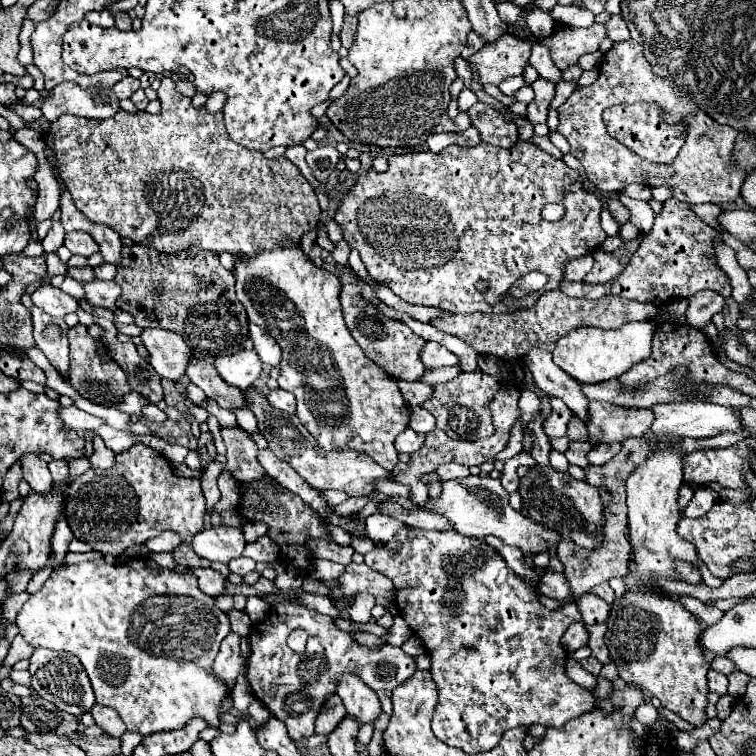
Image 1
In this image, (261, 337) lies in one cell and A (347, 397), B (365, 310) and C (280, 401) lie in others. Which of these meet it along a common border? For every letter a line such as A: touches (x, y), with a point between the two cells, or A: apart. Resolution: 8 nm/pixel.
A: touches (272, 336)
B: apart
C: apart

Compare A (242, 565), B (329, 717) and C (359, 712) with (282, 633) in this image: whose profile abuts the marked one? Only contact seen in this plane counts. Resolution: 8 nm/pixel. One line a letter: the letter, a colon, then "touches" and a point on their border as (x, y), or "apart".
A: apart
B: touches (319, 711)
C: touches (359, 677)

